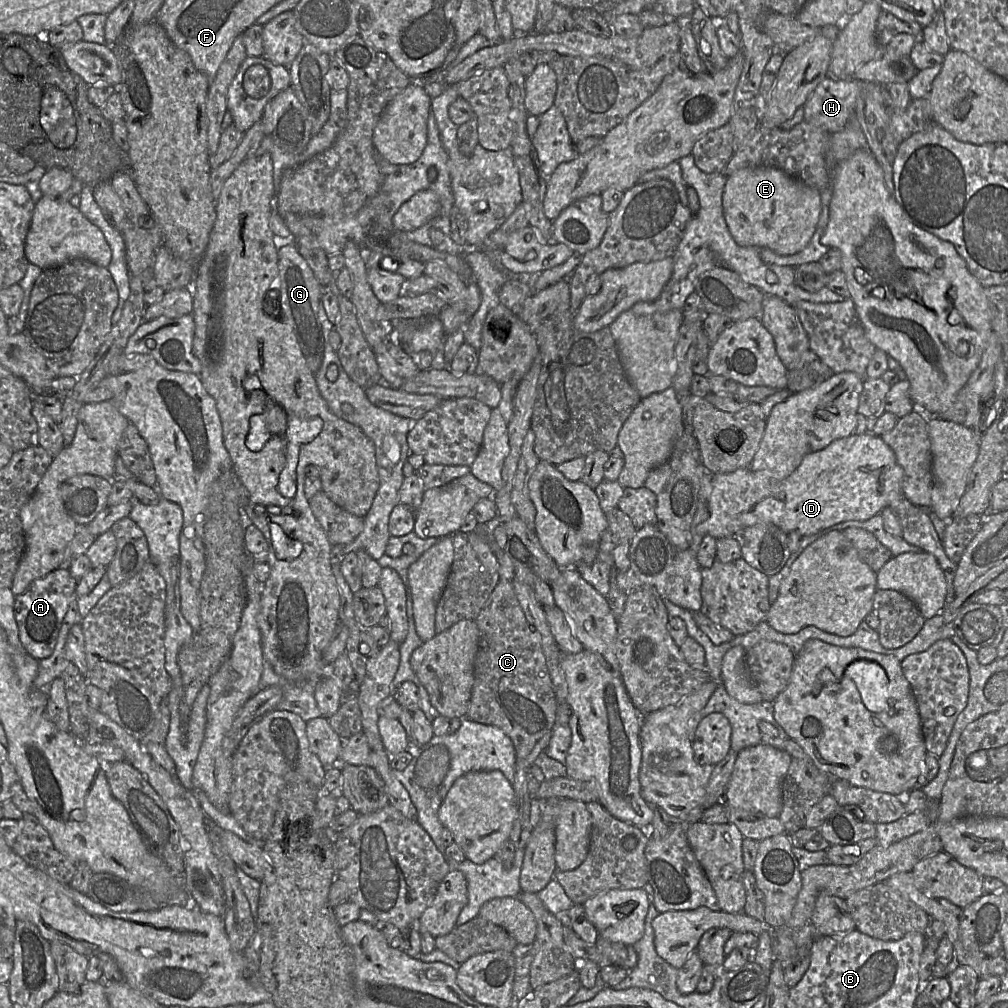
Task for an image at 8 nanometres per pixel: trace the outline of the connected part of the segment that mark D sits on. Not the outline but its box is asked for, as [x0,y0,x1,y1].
[705,434,904,539]

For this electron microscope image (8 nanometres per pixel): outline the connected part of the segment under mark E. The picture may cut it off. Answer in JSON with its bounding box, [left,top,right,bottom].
[722,166,821,255]

